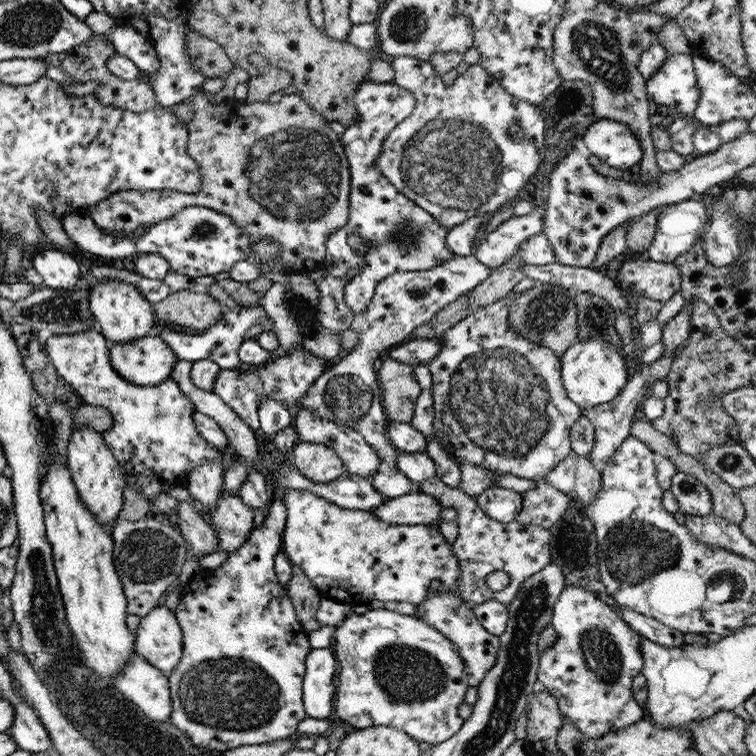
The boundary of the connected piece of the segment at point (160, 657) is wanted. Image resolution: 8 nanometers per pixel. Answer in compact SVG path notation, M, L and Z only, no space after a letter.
M160 605L140 617L134 652L168 677L181 658L182 638L174 612Z

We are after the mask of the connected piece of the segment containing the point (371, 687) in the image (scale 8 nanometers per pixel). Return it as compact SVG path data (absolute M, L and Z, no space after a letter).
M363 607L335 627L332 643L332 653L339 669L334 707L339 722L356 729L389 726L403 730L422 745L429 746L439 745L461 729L463 721L457 715L457 706L464 702L468 687L463 659L457 653L457 647L441 631L413 615Z

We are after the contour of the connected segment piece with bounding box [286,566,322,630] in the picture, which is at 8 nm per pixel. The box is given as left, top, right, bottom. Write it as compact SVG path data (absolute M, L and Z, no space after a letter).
M296 566L291 567L291 576L287 581L286 590L298 623L303 624L307 630L319 628L315 613L322 598L311 580Z

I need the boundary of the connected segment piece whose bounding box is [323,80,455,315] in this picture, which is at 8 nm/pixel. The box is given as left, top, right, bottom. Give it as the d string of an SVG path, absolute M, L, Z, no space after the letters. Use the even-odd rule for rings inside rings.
M367 80L359 84L354 95L354 106L362 124L351 124L339 134L349 167L348 218L343 228L329 234L323 262L325 273L337 279L343 278L351 268L359 269L344 285L342 295L344 304L352 313L361 315L371 303L375 286L385 278L397 272L430 270L452 260L455 255L445 244L448 228L401 194L375 167L375 160L381 154L381 142L414 109L413 95L392 82L375 83ZM348 234L357 234L366 244L366 252L362 256L358 256L346 243Z

